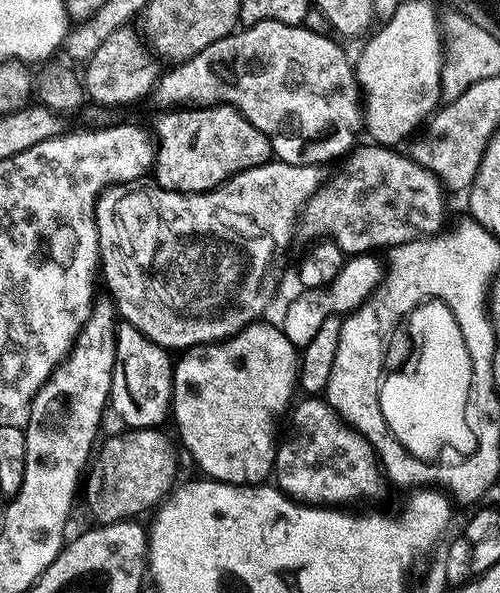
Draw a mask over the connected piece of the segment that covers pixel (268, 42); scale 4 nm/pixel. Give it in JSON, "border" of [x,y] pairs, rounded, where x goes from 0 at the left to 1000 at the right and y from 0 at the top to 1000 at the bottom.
{"border":[[[520,35],[494,42],[422,73],[422,79],[406,79],[398,93],[382,93],[382,99],[348,108],[332,123],[328,118],[316,128],[302,170],[330,187],[356,180],[458,177],[478,185],[502,214],[534,228],[552,270],[584,278],[650,282],[672,265],[688,266],[716,243],[714,223],[720,226],[726,218],[726,165],[710,110],[672,73],[664,61],[630,57],[608,40]]]}

